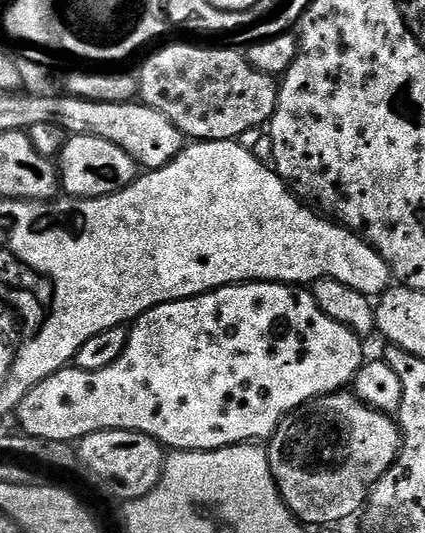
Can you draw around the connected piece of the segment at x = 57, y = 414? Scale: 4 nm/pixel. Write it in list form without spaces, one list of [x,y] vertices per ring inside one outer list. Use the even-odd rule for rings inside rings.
[[[248,281],[246,285],[226,285],[220,289],[216,289],[213,293],[203,293],[200,297],[193,297],[190,301],[170,301],[164,305],[153,307],[144,317],[139,318],[137,324],[130,330],[127,339],[127,350],[121,355],[121,359],[117,359],[117,363],[113,363],[101,371],[85,371],[84,369],[68,367],[54,373],[47,381],[42,381],[42,383],[28,395],[26,401],[24,401],[17,410],[17,418],[19,417],[19,425],[23,428],[20,430],[22,430],[26,436],[45,439],[46,441],[70,441],[75,443],[84,437],[93,435],[97,431],[133,431],[134,433],[140,433],[141,435],[149,435],[154,441],[158,441],[159,444],[163,446],[164,450],[178,451],[181,453],[208,453],[214,449],[224,449],[225,447],[233,447],[234,445],[263,443],[274,435],[277,431],[277,427],[284,421],[284,419],[286,419],[286,417],[300,412],[304,407],[310,405],[316,397],[328,397],[331,393],[346,390],[348,386],[354,382],[359,368],[363,366],[365,360],[363,345],[364,342],[356,335],[356,333],[349,331],[349,327],[341,327],[341,323],[337,323],[337,319],[329,319],[329,315],[325,315],[325,311],[321,311],[321,307],[317,307],[315,296],[306,288],[296,287],[294,285],[281,285],[278,281]]]

